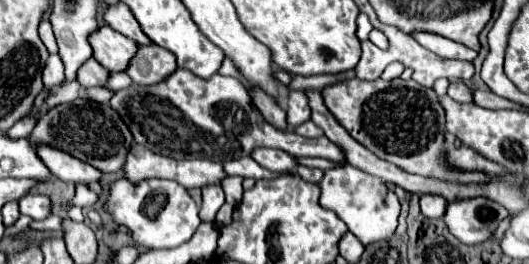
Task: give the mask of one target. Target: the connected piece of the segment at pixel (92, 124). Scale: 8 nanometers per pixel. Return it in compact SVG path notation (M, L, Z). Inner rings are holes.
M79 97L67 105L51 109L43 119L39 119L29 141L31 145L37 145L37 143L53 145L77 157L79 161L93 165L101 173L115 173L115 171L121 171L123 157L127 157L127 149L131 147L133 137L127 125L123 125L121 117L117 117L117 113L109 105L93 103Z

